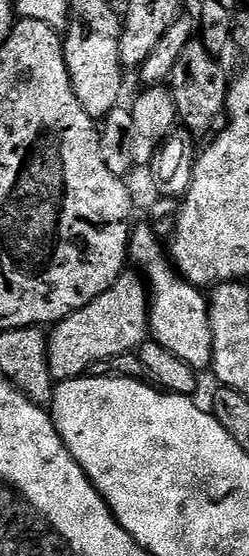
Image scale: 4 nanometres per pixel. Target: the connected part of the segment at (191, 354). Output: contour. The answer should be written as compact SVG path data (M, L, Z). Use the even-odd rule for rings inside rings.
M137 225L128 245L131 261L137 262L139 273L146 279L150 291L150 338L162 348L174 352L180 360L186 360L190 368L204 372L211 367L214 352L214 336L208 315L209 299L201 287L193 286L176 268L166 253L162 238L151 225Z

